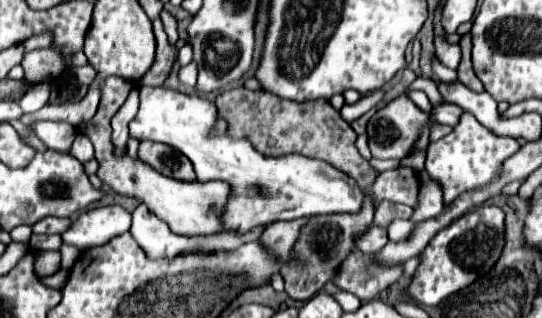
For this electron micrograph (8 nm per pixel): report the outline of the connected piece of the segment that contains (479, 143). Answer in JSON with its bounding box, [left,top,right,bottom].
[424,112,520,206]

